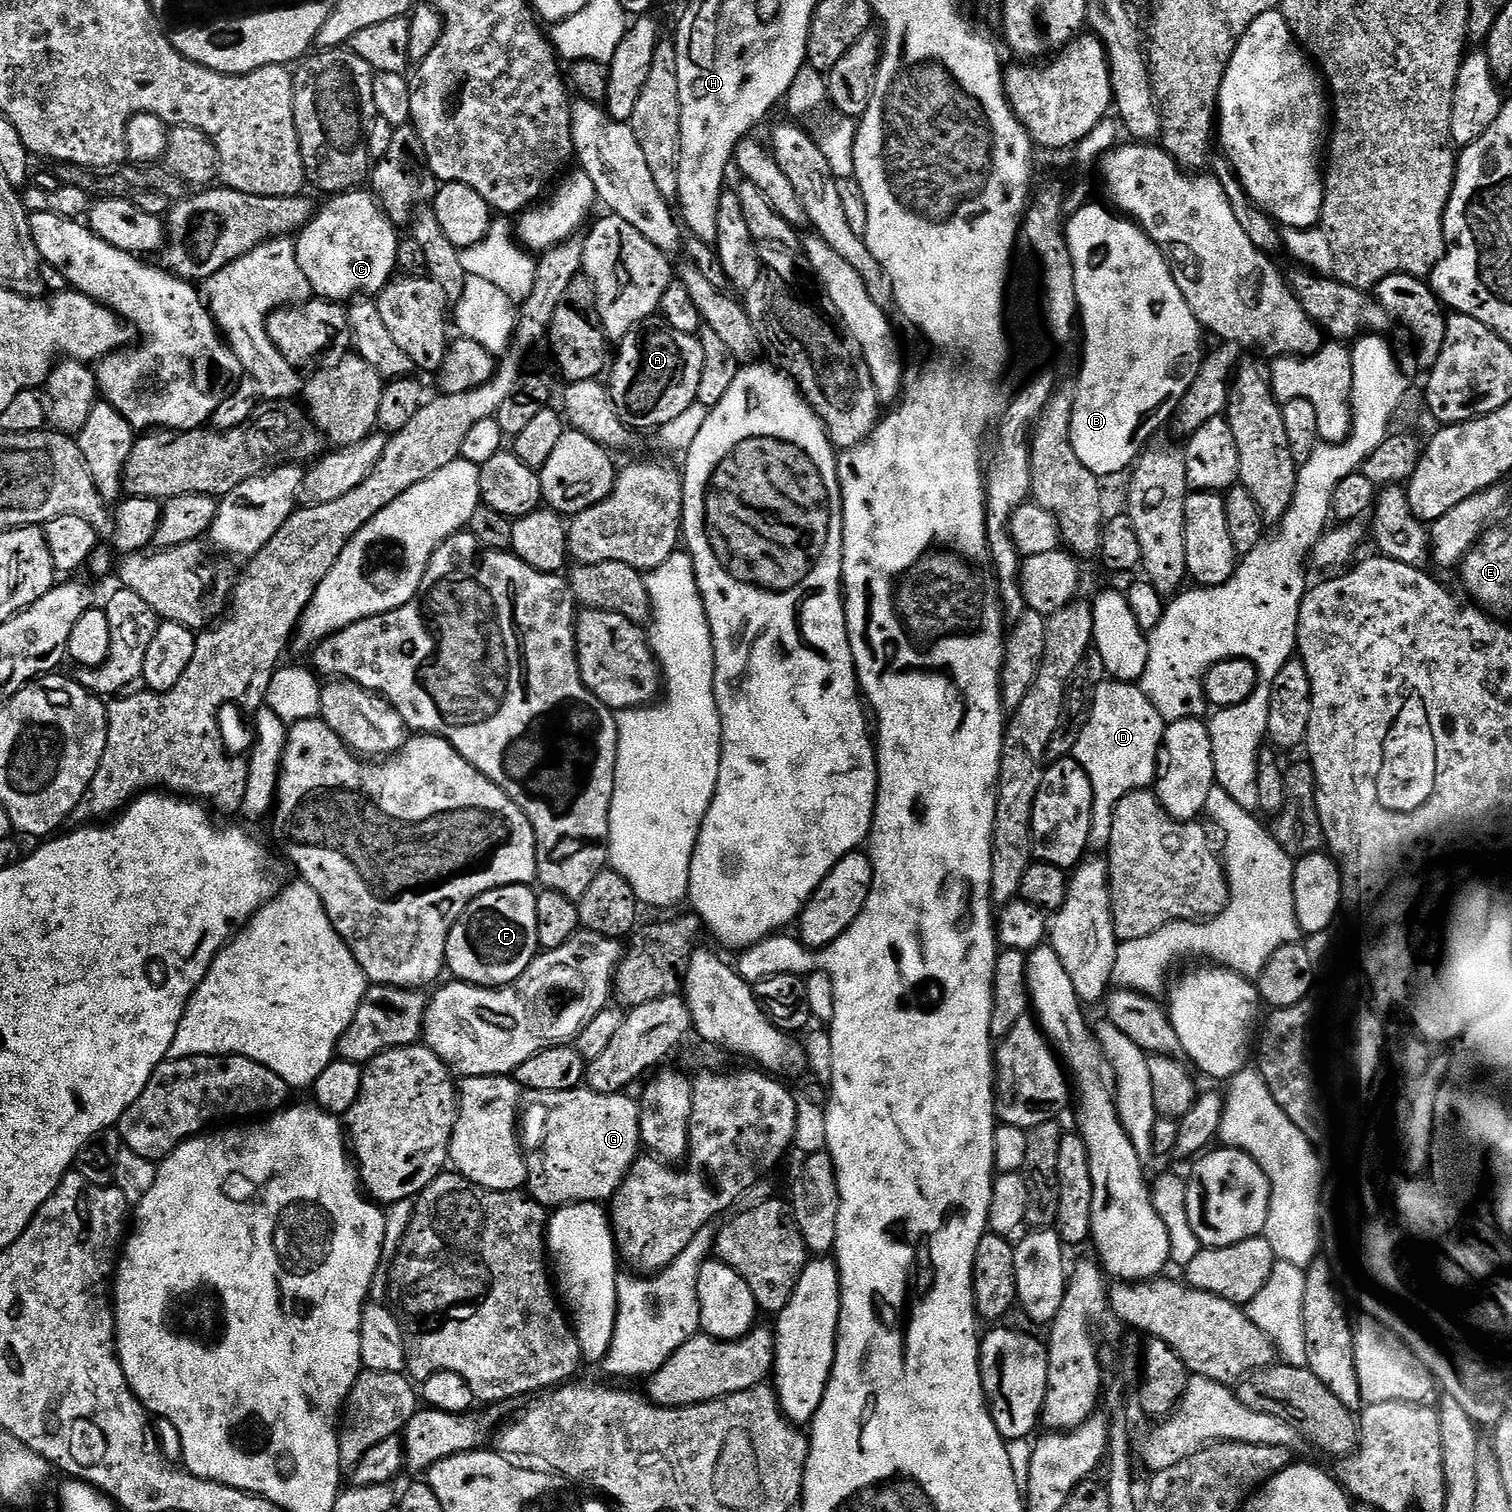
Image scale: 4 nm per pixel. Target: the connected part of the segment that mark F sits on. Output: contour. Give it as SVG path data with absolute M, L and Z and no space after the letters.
M511 884L505 888L495 888L483 892L466 906L466 910L458 918L458 922L450 930L450 938L446 942L447 971L453 972L457 981L466 984L479 984L481 988L500 988L513 984L536 959L541 951L538 942L538 910L536 909L537 893L526 884Z

